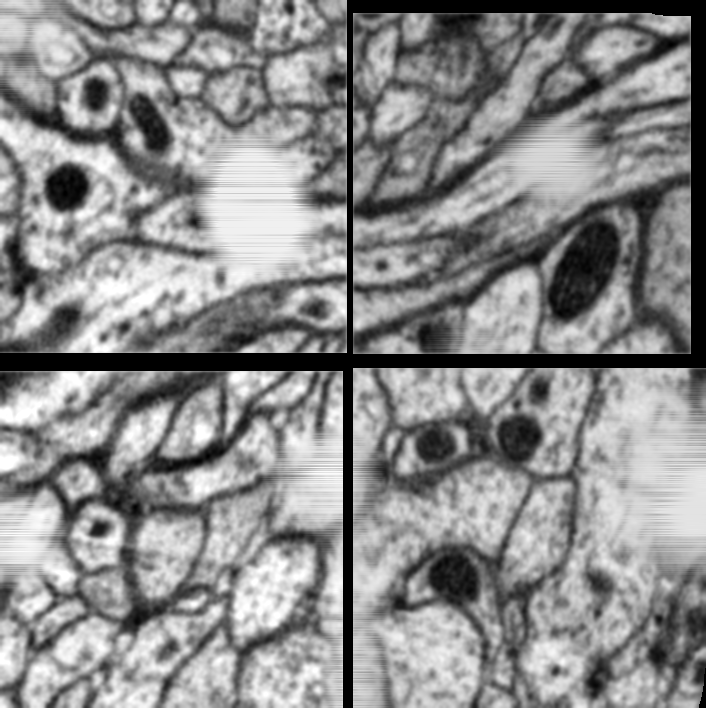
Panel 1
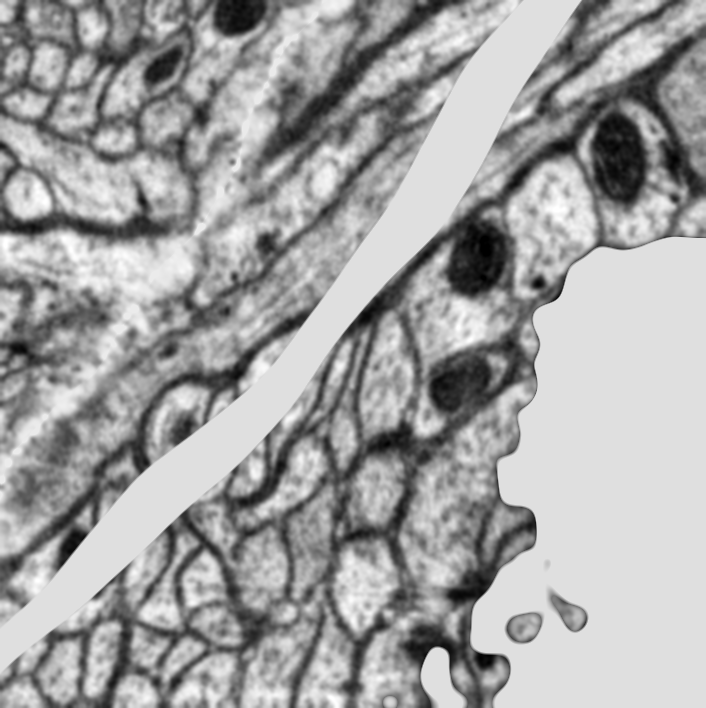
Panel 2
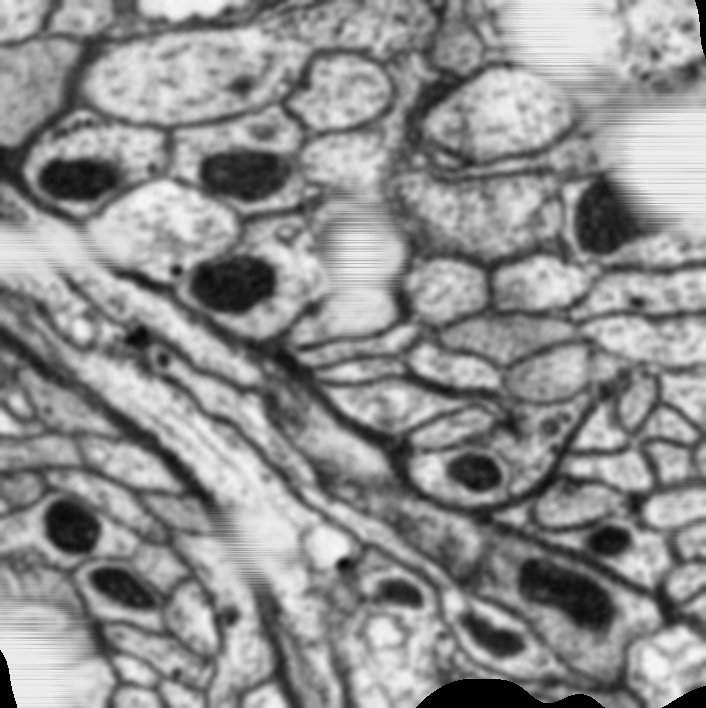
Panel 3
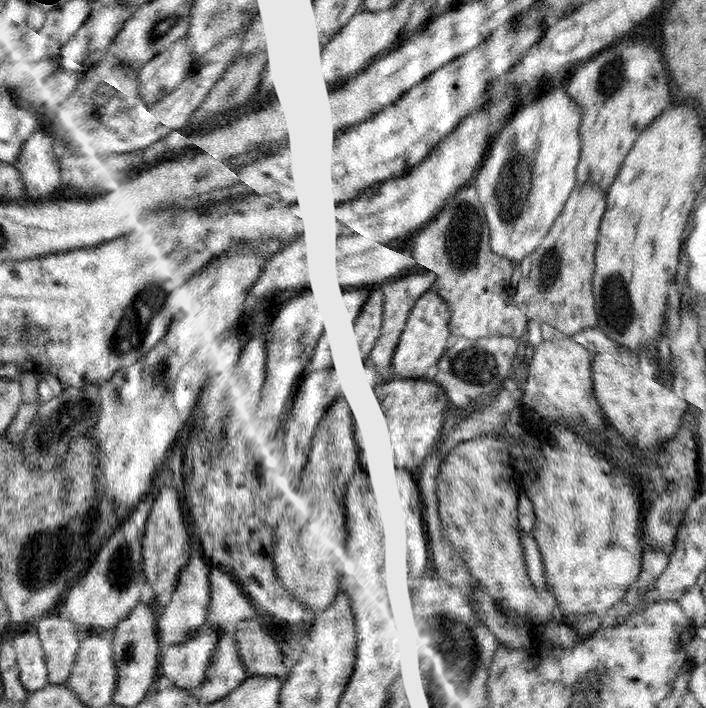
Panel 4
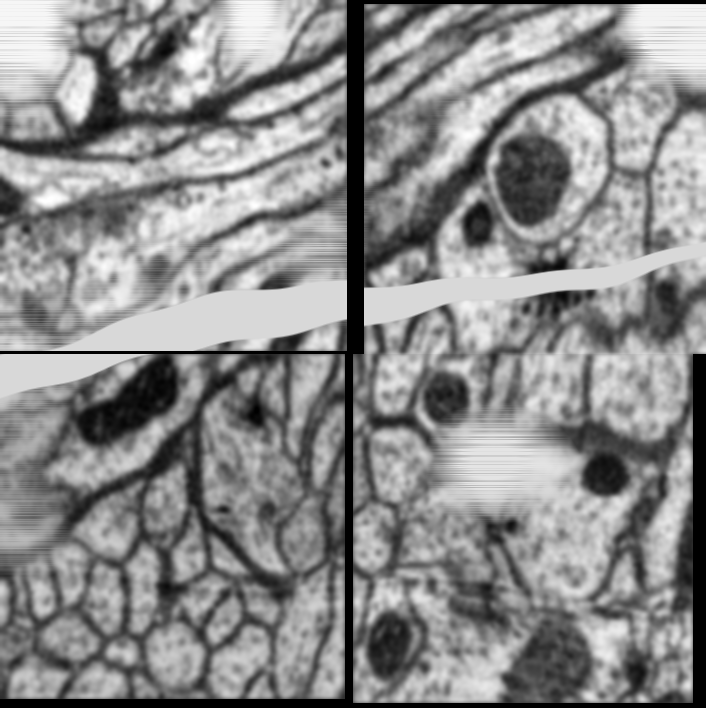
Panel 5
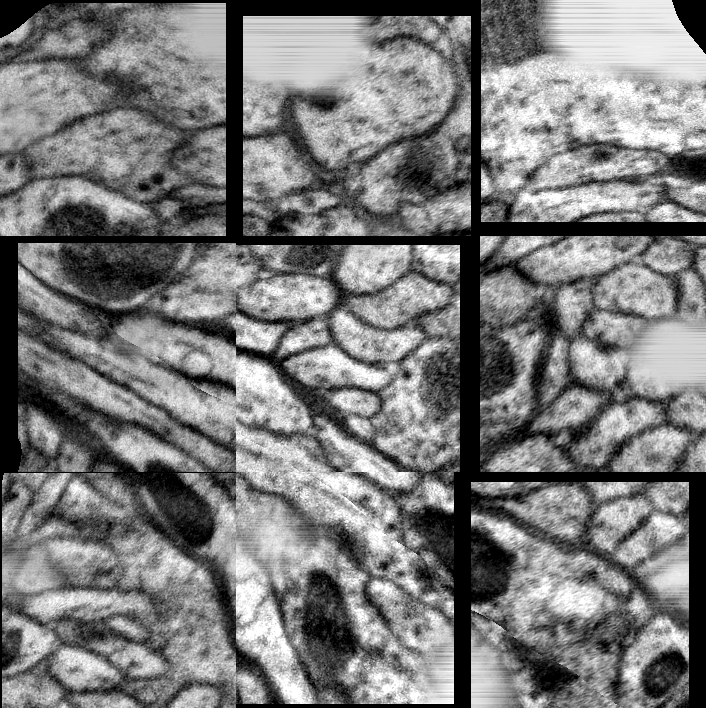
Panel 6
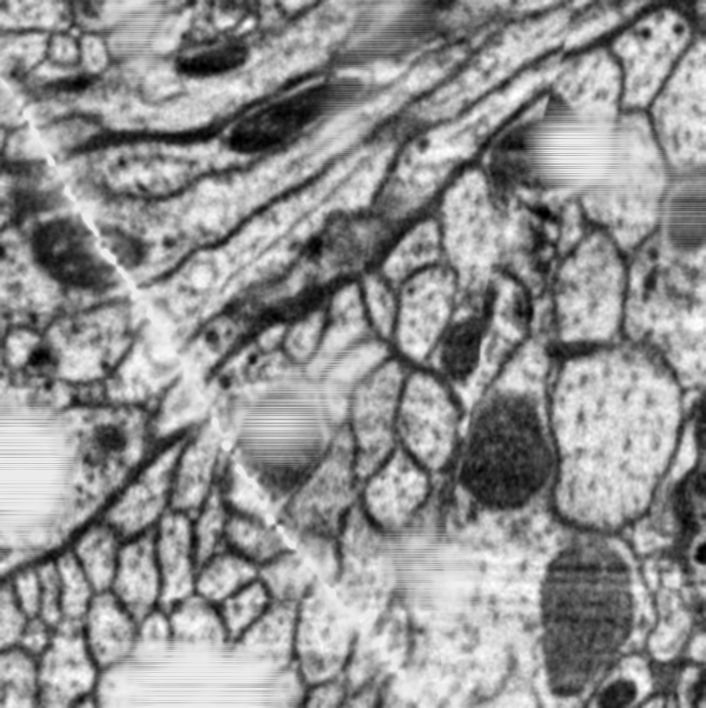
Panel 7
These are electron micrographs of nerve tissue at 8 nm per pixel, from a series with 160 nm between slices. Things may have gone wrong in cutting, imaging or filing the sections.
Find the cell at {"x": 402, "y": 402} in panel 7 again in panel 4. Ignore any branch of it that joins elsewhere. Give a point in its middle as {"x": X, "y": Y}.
{"x": 409, "y": 410}

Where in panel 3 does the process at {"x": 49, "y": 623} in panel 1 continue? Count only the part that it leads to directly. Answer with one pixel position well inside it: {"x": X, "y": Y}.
{"x": 663, "y": 421}

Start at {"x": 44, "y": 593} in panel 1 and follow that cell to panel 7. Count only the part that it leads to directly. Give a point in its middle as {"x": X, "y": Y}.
{"x": 223, "y": 577}

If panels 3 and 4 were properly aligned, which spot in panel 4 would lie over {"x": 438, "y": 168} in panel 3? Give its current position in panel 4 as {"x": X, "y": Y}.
{"x": 522, "y": 472}

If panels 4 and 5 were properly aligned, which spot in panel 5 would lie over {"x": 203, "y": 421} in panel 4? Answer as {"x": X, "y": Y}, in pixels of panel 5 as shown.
{"x": 207, "y": 432}

